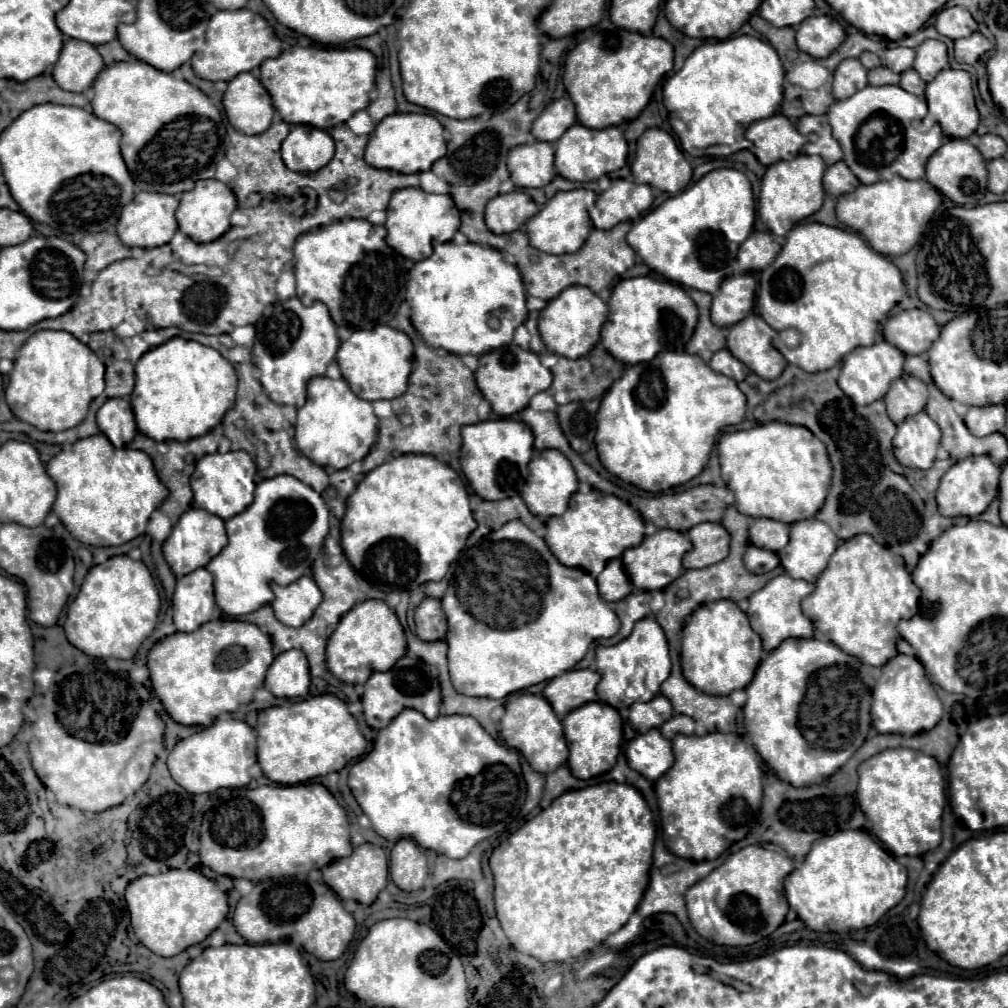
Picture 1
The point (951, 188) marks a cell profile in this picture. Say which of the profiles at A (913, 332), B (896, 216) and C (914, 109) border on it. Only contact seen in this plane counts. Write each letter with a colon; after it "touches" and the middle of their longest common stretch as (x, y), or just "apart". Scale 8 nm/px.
A: apart
B: touches (935, 187)
C: touches (930, 156)

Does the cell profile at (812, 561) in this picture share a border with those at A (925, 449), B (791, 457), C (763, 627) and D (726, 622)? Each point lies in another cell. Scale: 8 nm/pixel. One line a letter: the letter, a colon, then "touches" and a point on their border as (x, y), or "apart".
A: apart
B: touches (801, 519)
C: touches (798, 578)
D: apart

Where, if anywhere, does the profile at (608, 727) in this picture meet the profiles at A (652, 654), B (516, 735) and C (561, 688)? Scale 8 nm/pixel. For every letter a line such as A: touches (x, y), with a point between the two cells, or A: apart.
A: touches (608, 704)
B: touches (565, 740)
C: touches (579, 706)

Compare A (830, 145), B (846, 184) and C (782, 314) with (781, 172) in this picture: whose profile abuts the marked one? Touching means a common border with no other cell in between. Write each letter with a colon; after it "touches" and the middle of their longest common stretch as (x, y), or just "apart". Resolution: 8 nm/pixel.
A: touches (815, 154)
B: touches (822, 180)
C: touches (791, 228)

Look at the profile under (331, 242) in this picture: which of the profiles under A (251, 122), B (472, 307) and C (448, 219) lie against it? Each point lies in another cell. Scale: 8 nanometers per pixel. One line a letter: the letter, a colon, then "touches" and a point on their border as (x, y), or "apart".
A: apart
B: touches (404, 293)
C: touches (385, 239)

